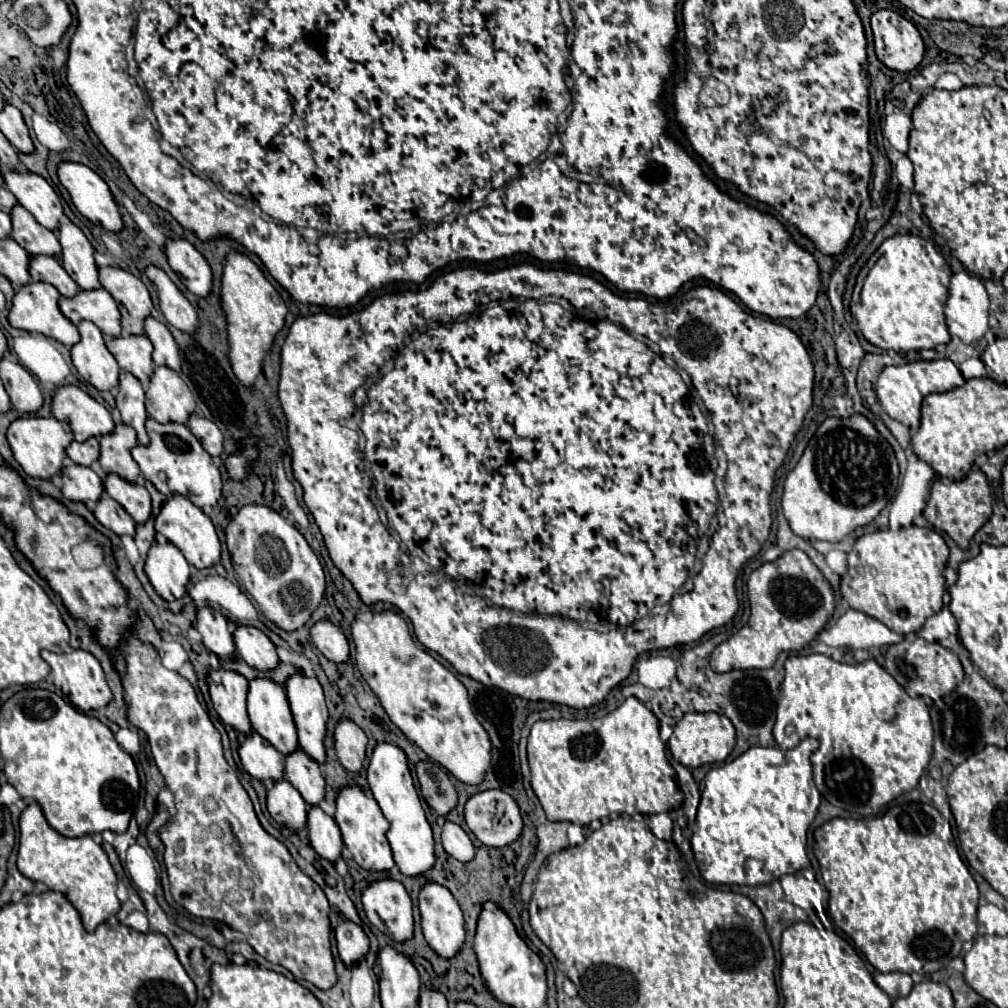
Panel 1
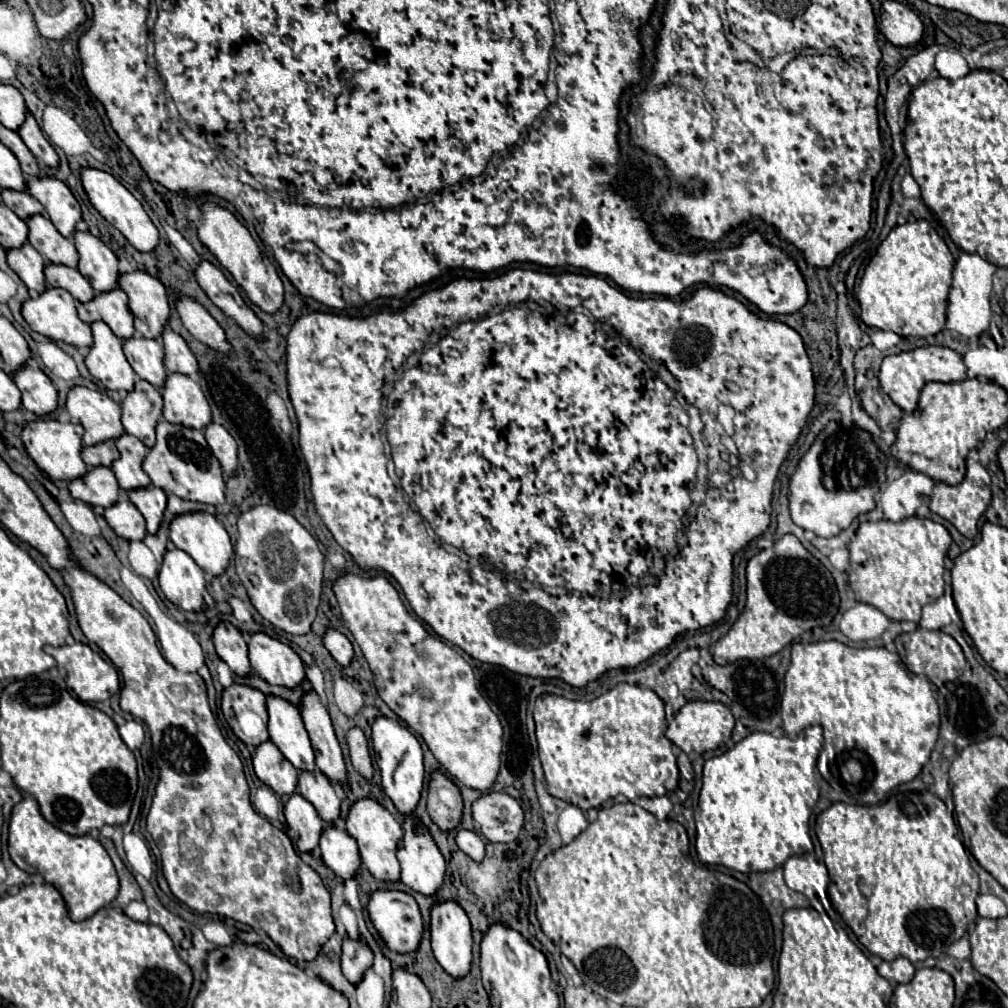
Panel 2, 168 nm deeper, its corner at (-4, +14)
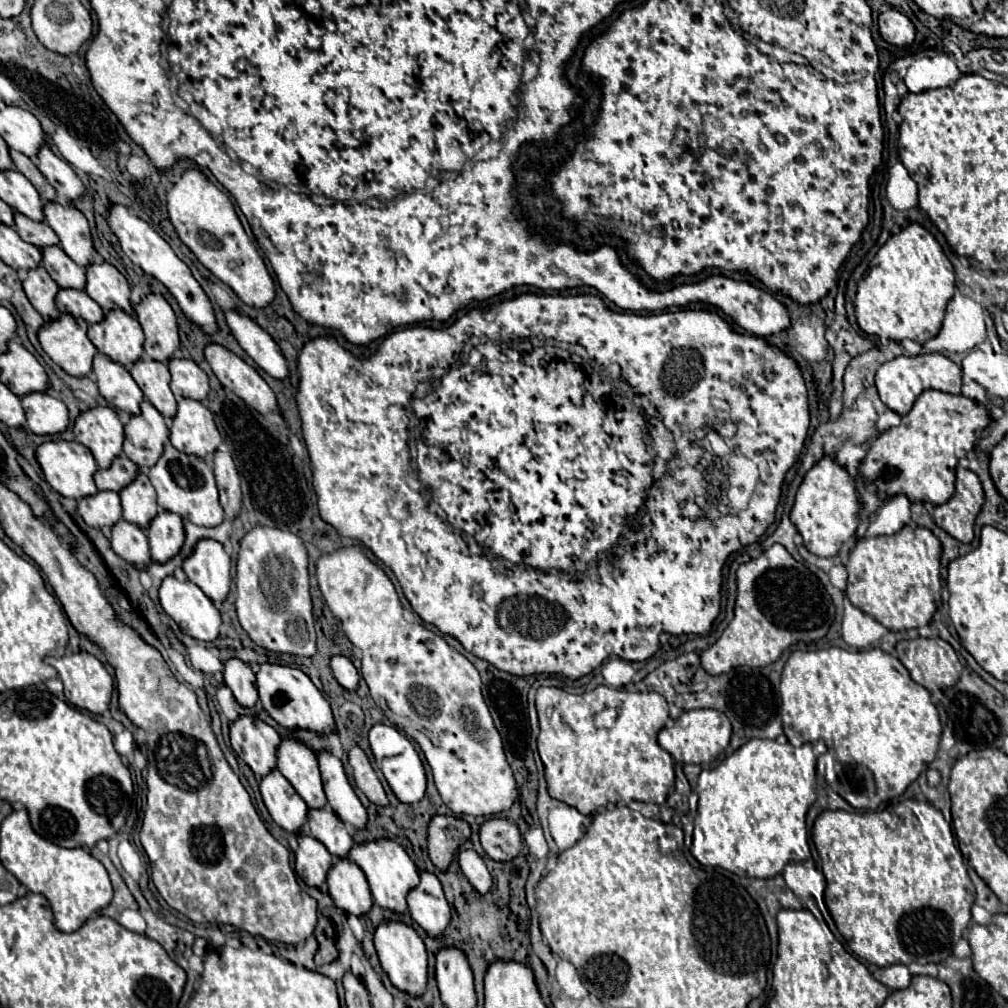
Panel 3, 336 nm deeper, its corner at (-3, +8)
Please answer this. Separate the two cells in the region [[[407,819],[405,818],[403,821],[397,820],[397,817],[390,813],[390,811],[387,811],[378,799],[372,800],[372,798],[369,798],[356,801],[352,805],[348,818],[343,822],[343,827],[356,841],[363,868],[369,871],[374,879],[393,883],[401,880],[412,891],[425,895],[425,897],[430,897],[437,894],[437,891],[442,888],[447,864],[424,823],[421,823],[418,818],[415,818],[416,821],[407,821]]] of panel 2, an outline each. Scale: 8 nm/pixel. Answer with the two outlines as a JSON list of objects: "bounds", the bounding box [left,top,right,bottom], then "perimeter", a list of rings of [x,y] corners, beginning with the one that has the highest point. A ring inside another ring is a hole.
[{"bounds":[343,799,404,882],"perimeter":[[[361,799],[356,801],[348,813],[348,818],[343,822],[343,827],[356,841],[360,851],[363,868],[369,871],[378,881],[397,882],[401,876],[401,865],[398,861],[397,851],[401,847],[404,830],[402,821],[387,811],[378,799]]]},{"bounds":[397,818,447,897],"perimeter":[[[415,818],[416,821],[407,821],[407,819],[402,821],[404,838],[402,838],[399,851],[397,851],[398,861],[401,865],[400,880],[412,891],[430,897],[437,894],[437,891],[442,888],[447,864],[424,823],[421,823],[418,818]]]}]

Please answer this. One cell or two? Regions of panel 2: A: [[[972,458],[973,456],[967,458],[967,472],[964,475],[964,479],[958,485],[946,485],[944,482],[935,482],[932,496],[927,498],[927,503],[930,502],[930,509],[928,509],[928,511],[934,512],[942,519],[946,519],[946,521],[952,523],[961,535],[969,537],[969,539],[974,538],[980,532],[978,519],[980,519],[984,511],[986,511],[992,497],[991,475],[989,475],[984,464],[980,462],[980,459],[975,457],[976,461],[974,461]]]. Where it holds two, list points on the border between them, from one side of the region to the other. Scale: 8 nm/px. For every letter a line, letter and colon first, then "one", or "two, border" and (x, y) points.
A: one

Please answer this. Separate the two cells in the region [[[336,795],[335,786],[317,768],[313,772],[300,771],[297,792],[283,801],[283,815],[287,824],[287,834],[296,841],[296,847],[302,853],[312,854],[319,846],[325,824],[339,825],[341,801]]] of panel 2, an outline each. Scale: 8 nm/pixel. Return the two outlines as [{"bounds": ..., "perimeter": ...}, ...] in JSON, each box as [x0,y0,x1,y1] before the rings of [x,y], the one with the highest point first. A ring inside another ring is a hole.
[{"bounds":[297,768,341,825],"perimeter":[[[317,768],[313,772],[300,771],[297,792],[318,812],[327,825],[339,825],[341,801],[335,786]]]},{"bounds":[283,792,325,854],"perimeter":[[[298,792],[283,801],[283,815],[287,824],[287,834],[296,841],[296,847],[302,853],[312,854],[319,846],[325,823],[318,812]]]}]

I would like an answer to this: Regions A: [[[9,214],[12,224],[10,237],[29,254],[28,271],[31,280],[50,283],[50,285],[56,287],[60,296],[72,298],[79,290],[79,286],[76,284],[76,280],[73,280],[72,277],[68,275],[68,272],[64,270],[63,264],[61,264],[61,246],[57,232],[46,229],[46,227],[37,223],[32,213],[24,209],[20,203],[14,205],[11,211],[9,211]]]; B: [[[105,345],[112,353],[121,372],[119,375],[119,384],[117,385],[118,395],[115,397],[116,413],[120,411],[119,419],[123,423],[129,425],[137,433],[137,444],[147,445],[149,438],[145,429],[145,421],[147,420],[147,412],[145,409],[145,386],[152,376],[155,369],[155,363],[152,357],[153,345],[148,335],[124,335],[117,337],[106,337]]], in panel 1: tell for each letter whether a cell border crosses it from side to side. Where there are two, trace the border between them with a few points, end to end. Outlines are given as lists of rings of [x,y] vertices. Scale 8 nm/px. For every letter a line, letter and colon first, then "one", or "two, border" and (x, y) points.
A: two, border (29, 254), (42, 253), (59, 257)
B: two, border (121, 370), (131, 372), (144, 386)

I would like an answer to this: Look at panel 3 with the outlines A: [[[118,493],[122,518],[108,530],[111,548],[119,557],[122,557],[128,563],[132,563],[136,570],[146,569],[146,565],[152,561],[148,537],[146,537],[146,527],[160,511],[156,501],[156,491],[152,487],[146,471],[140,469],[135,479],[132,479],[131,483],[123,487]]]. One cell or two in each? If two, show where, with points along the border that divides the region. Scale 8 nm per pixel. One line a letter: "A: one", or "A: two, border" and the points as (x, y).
A: two, border (121, 518), (134, 522), (145, 530)

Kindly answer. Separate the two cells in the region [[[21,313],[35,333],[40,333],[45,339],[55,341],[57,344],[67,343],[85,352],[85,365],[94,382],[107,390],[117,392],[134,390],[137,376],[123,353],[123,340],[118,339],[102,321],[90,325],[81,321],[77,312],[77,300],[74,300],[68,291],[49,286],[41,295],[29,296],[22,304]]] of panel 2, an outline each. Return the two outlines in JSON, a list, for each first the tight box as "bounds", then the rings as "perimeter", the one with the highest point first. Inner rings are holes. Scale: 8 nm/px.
[{"bounds":[21,287,93,352],"perimeter":[[[48,287],[38,296],[29,296],[29,299],[22,304],[21,313],[26,323],[34,330],[40,333],[47,340],[55,341],[57,344],[67,343],[83,352],[89,350],[93,345],[93,333],[90,325],[80,320],[77,312],[77,300],[65,291],[55,287]]]},{"bounds":[84,321,137,392],"perimeter":[[[102,321],[91,323],[90,327],[93,345],[84,356],[92,380],[107,390],[131,392],[137,376],[123,353],[123,340]]]}]

